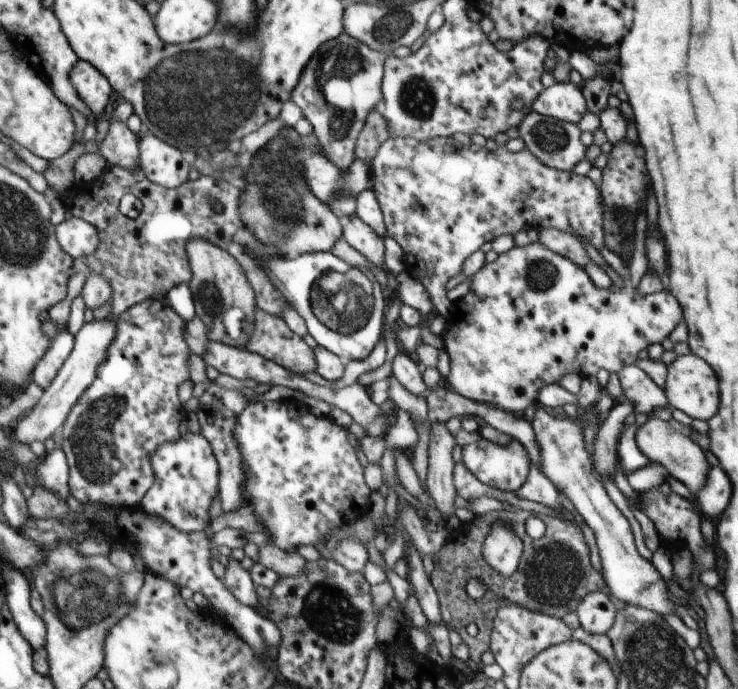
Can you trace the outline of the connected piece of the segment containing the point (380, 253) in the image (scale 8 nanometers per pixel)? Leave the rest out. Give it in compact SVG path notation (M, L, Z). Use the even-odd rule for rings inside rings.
M358 215L348 218L348 224L344 224L342 232L350 246L361 252L374 266L385 268L384 236L378 236Z

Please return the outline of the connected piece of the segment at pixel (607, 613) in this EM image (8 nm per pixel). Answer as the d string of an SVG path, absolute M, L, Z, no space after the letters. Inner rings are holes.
M606 591L590 592L576 608L580 626L590 634L606 634L616 620L616 611Z

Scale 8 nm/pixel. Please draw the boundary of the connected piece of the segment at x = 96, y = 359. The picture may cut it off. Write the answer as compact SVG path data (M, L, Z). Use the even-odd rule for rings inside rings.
M110 316L84 323L75 336L72 352L62 364L52 384L43 389L44 394L38 400L38 404L22 420L17 421L16 428L12 429L14 434L11 437L14 442L28 445L36 440L45 442L62 429L68 415L71 414L72 407L79 402L87 388L96 380L100 364L107 359L108 348L115 342L116 324L118 320L111 319Z

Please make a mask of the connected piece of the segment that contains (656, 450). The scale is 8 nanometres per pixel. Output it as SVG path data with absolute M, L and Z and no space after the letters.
M647 416L644 424L636 426L638 426L638 430L636 430L635 439L640 452L652 464L660 462L668 470L668 475L685 484L692 493L696 494L704 486L704 478L708 474L706 472L708 462L700 450L700 445L690 437L694 433L691 425L684 425L675 419L662 421L657 417Z

